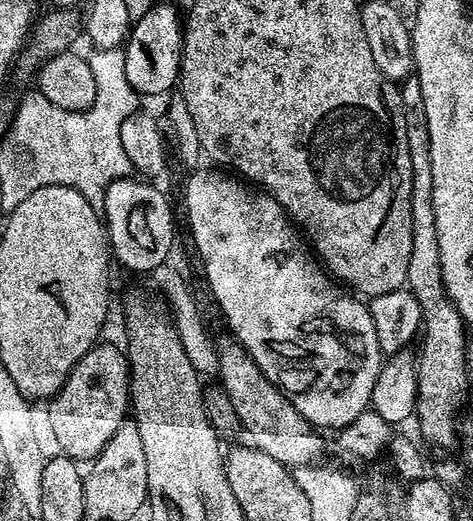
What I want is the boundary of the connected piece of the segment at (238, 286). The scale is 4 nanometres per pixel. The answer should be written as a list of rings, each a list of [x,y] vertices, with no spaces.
[[[201,166],[201,167],[200,167],[200,168],[199,168],[199,169],[196,169],[196,170],[200,170],[200,169],[201,169],[201,171],[196,171],[196,172],[194,172],[194,173],[193,173],[193,175],[192,175],[192,176],[190,176],[190,177],[189,177],[189,179],[188,179],[188,180],[186,180],[186,181],[185,181],[185,183],[184,183],[184,211],[185,211],[185,213],[186,213],[186,214],[188,214],[188,227],[189,227],[189,229],[190,229],[190,230],[192,230],[192,239],[193,239],[193,241],[194,241],[194,242],[196,242],[196,251],[197,251],[197,253],[198,253],[198,254],[200,254],[200,259],[201,259],[201,261],[202,261],[202,262],[204,262],[204,275],[205,275],[205,277],[206,277],[206,278],[208,278],[208,287],[209,287],[209,289],[210,289],[210,290],[212,290],[212,295],[213,295],[213,297],[214,297],[214,298],[216,298],[216,303],[217,303],[217,305],[218,305],[218,306],[220,306],[220,311],[221,311],[221,313],[222,313],[222,314],[224,314],[224,319],[225,319],[225,321],[226,321],[226,322],[228,322],[228,327],[229,327],[229,329],[230,329],[230,330],[232,330],[232,335],[231,335],[231,338],[232,338],[232,339],[233,339],[233,340],[235,340],[235,342],[238,342],[238,343],[240,343],[240,344],[241,344],[241,346],[243,346],[243,347],[245,347],[245,349],[246,349],[246,350],[248,350],[248,353],[249,353],[249,355],[250,355],[250,357],[252,357],[252,358],[253,358],[253,360],[254,360],[254,361],[255,361],[255,362],[256,362],[256,363],[257,363],[257,365],[258,365],[258,367],[259,367],[259,368],[260,368],[260,369],[261,369],[261,371],[262,371],[262,373],[264,373],[264,374],[265,374],[265,376],[266,376],[266,377],[267,377],[267,378],[268,378],[268,379],[269,379],[269,381],[270,381],[270,382],[272,382],[272,383],[273,383],[273,385],[275,385],[275,386],[276,386],[276,387],[278,387],[278,388],[280,388],[280,390],[282,390],[282,391],[283,391],[283,392],[284,392],[284,393],[285,393],[285,394],[286,394],[286,395],[287,395],[287,396],[288,396],[288,399],[289,399],[289,401],[291,401],[291,402],[292,402],[292,403],[293,403],[293,405],[295,405],[295,406],[296,406],[296,407],[297,407],[297,409],[298,409],[298,413],[300,413],[300,414],[302,414],[302,415],[304,415],[304,417],[305,417],[305,419],[306,419],[306,421],[308,421],[308,422],[310,422],[310,423],[312,423],[312,426],[313,426],[313,427],[315,427],[315,428],[317,428],[317,429],[325,429],[325,428],[324,428],[324,427],[333,427],[333,429],[339,429],[339,428],[342,428],[342,427],[345,427],[345,426],[346,426],[346,425],[350,425],[350,424],[351,424],[351,423],[352,423],[352,422],[354,422],[354,421],[355,421],[355,420],[356,420],[356,419],[357,419],[357,417],[358,417],[358,416],[360,416],[360,415],[361,415],[361,413],[362,413],[362,412],[364,412],[364,411],[366,411],[366,410],[369,410],[369,407],[370,407],[370,404],[371,404],[371,401],[372,401],[372,394],[373,394],[373,393],[374,393],[374,381],[378,381],[378,373],[379,373],[379,372],[380,372],[380,365],[381,365],[381,362],[382,362],[382,352],[381,352],[381,349],[380,349],[380,346],[379,346],[379,345],[378,345],[378,333],[377,333],[377,332],[376,332],[376,326],[375,326],[375,325],[374,325],[374,321],[373,321],[373,320],[372,320],[372,314],[371,314],[371,313],[370,313],[370,312],[369,312],[369,311],[368,311],[368,303],[367,303],[367,302],[364,302],[364,301],[361,301],[361,300],[360,300],[360,299],[359,299],[359,298],[357,298],[357,296],[356,296],[356,295],[355,295],[355,294],[353,294],[353,292],[352,292],[352,291],[351,291],[351,290],[348,290],[348,289],[345,289],[345,288],[344,288],[344,287],[343,287],[343,286],[341,286],[341,284],[340,284],[340,283],[339,283],[339,282],[337,282],[337,280],[336,280],[336,279],[335,279],[335,278],[333,278],[333,276],[332,276],[332,275],[331,275],[331,274],[329,274],[329,272],[328,272],[328,271],[327,271],[327,270],[325,270],[325,268],[324,268],[324,267],[323,267],[323,266],[321,266],[321,264],[320,264],[320,263],[319,263],[319,262],[318,262],[318,259],[317,259],[317,256],[316,256],[316,255],[315,255],[315,254],[313,254],[313,252],[312,252],[312,251],[311,251],[311,250],[310,250],[310,247],[309,247],[309,244],[308,244],[308,243],[307,243],[307,242],[306,242],[306,239],[305,239],[305,236],[304,236],[304,235],[303,235],[303,234],[301,234],[301,232],[300,232],[300,231],[299,231],[299,230],[298,230],[298,228],[297,228],[297,226],[296,226],[296,224],[295,224],[295,223],[293,223],[293,222],[292,222],[292,220],[291,220],[291,219],[289,219],[289,217],[288,217],[288,213],[287,213],[287,211],[285,211],[285,210],[284,210],[284,206],[282,206],[282,205],[281,205],[281,204],[280,204],[280,203],[278,203],[278,202],[276,202],[276,198],[275,198],[275,197],[273,197],[273,195],[270,195],[270,194],[267,194],[267,193],[265,193],[265,192],[264,192],[264,191],[263,191],[263,190],[260,190],[260,189],[257,189],[257,188],[256,188],[256,187],[255,187],[255,186],[252,186],[252,185],[249,185],[249,184],[248,184],[248,183],[247,183],[247,182],[244,182],[244,181],[241,181],[241,180],[240,180],[240,179],[239,179],[239,178],[237,178],[237,176],[236,176],[236,175],[235,175],[235,174],[232,174],[232,173],[229,173],[229,172],[228,172],[228,171],[227,171],[227,170],[224,170],[224,169],[213,169],[213,168],[212,168],[212,167],[211,167],[211,166],[208,166],[208,167],[209,167],[209,168],[208,168],[208,167],[204,167],[204,168],[203,168],[203,167],[204,167],[204,166]]]

